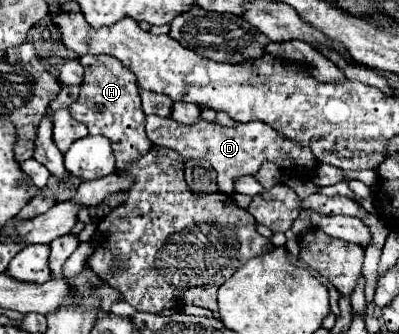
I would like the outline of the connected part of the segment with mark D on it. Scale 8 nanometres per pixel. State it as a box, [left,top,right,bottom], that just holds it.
[146,114,318,194]

